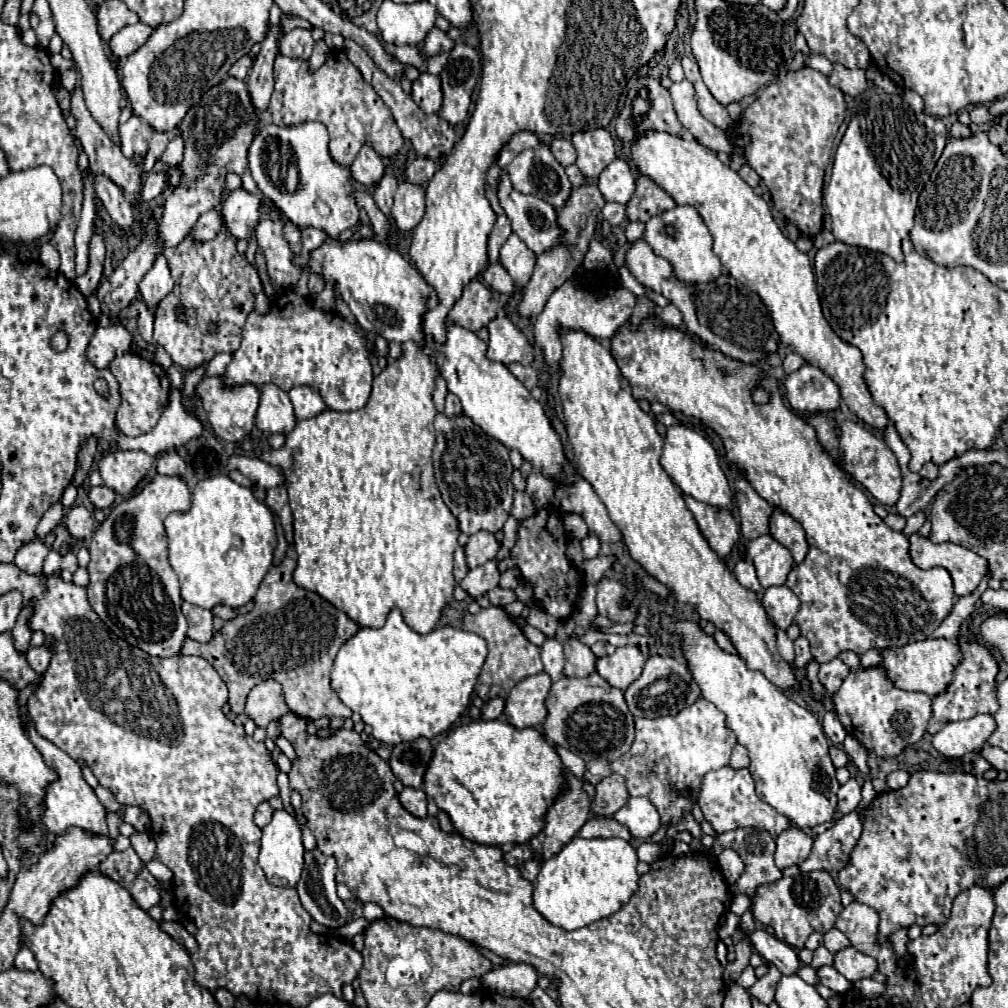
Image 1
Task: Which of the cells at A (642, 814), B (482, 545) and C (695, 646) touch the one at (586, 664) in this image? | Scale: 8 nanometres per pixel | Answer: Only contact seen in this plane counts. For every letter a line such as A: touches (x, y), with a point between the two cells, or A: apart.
A: apart
B: apart
C: apart

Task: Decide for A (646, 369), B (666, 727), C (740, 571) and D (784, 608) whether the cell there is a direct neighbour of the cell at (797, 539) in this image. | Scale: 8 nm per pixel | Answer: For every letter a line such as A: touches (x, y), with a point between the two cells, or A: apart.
A: touches (801, 528)
B: apart
C: apart
D: apart

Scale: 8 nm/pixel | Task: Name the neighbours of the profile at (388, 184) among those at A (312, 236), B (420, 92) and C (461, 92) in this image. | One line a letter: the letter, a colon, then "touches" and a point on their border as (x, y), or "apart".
A: apart
B: apart
C: apart

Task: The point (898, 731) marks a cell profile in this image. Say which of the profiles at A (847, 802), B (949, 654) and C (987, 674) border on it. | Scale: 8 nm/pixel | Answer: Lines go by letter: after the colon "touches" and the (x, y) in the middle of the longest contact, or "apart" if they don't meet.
A: apart
B: touches (903, 688)
C: touches (930, 714)

